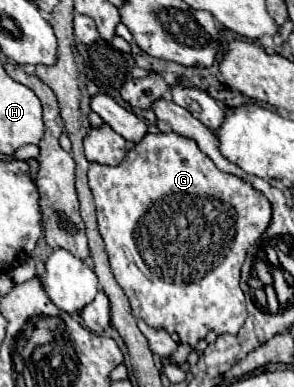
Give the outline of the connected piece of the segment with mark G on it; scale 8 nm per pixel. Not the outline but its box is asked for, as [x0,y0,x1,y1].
[88,132,272,348]

